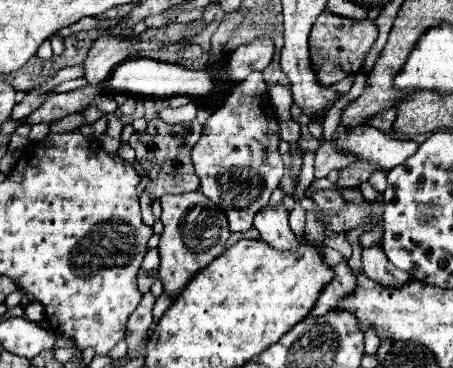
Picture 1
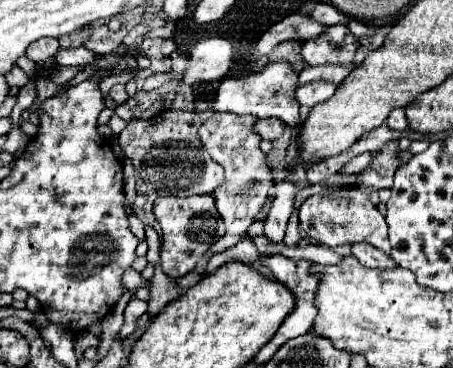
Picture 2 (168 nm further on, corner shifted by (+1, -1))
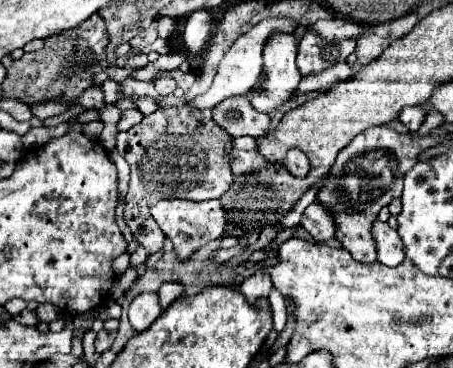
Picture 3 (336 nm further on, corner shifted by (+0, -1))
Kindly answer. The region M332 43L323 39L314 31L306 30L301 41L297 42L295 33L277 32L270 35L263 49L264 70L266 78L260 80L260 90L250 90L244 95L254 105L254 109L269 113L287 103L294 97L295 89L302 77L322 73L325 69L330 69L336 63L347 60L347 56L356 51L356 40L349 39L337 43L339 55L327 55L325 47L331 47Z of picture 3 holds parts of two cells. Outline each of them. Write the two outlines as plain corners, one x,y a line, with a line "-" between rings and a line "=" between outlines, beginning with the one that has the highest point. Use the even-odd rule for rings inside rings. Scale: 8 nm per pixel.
306,30
305,35
298,42
298,55
296,55
296,65
302,77
322,73
336,63
346,61
347,56
356,51
355,39
337,43
339,55
327,55
325,47
331,47
331,45
332,43
320,37
319,34
=
277,32
270,35
263,49
264,70
266,78
260,80
260,90
250,90
244,95
254,105
254,109
269,113
287,103
294,97
295,89
301,81
302,75
296,65
298,42
295,33

